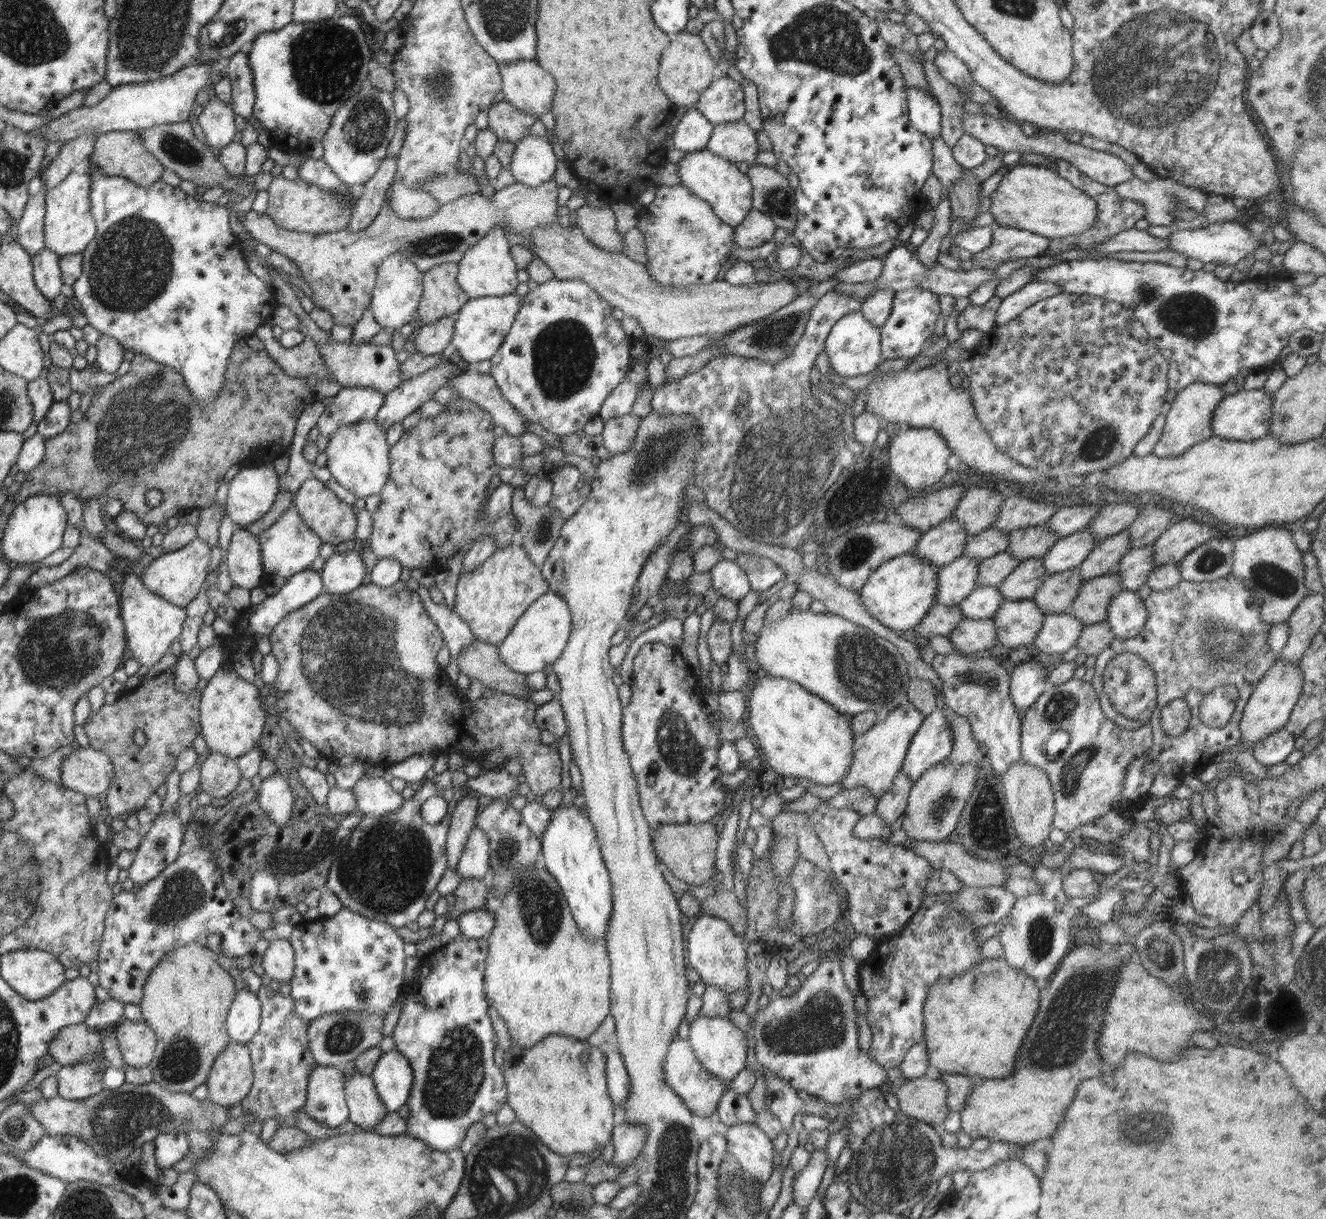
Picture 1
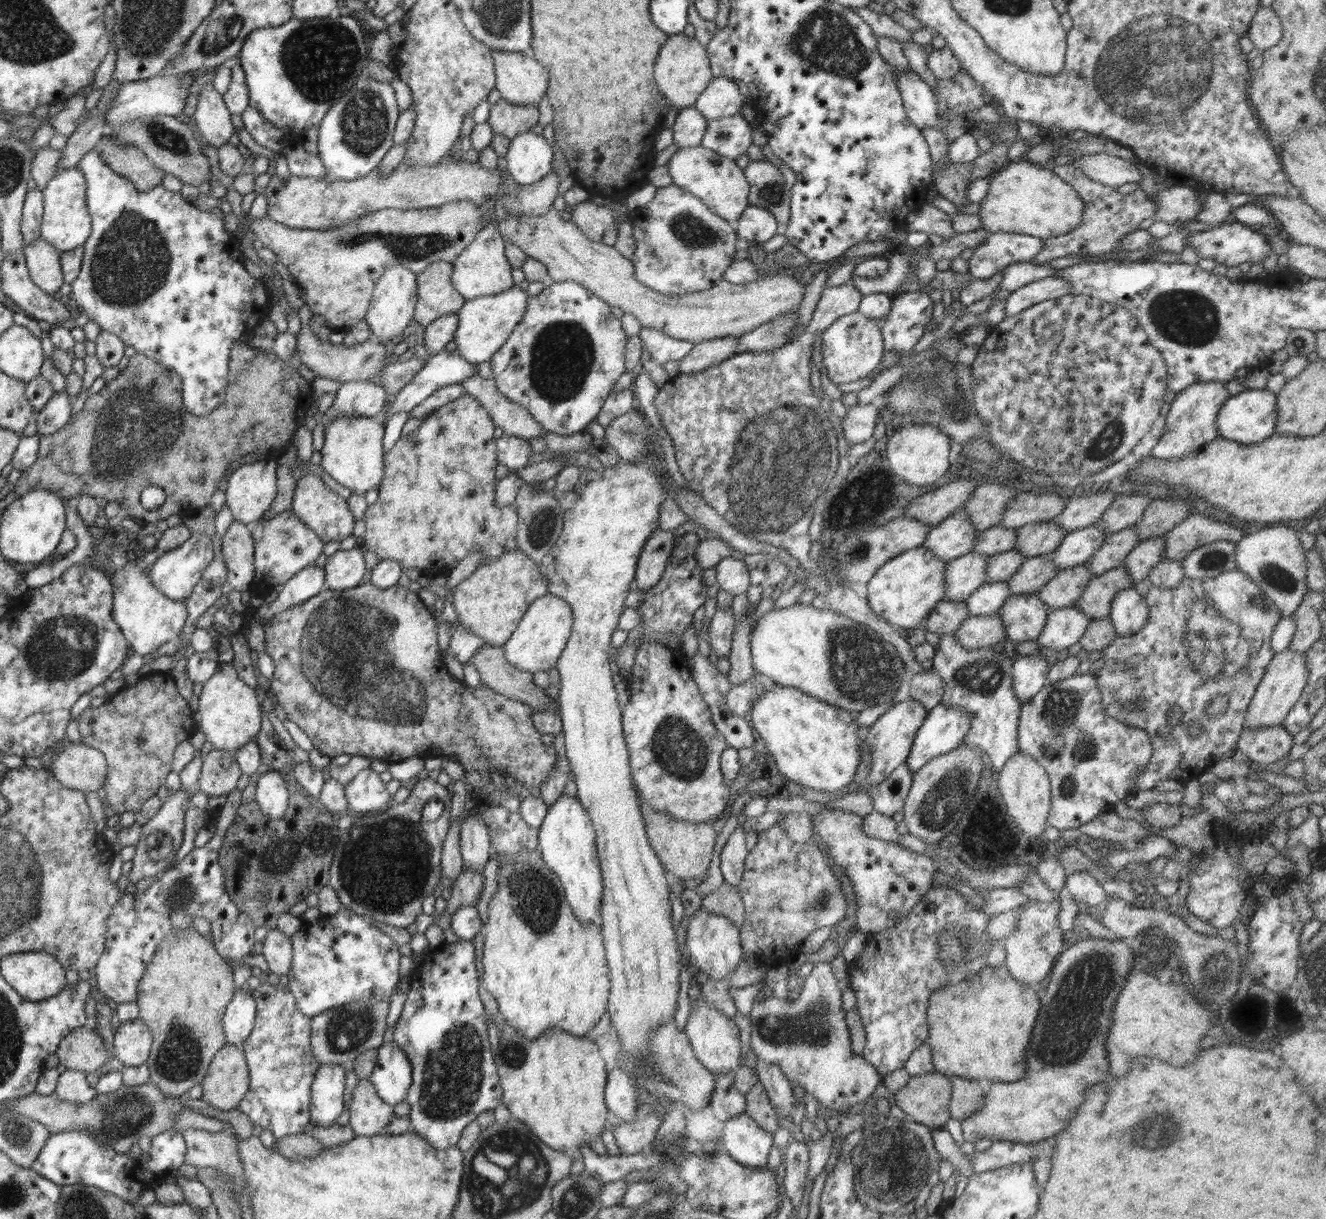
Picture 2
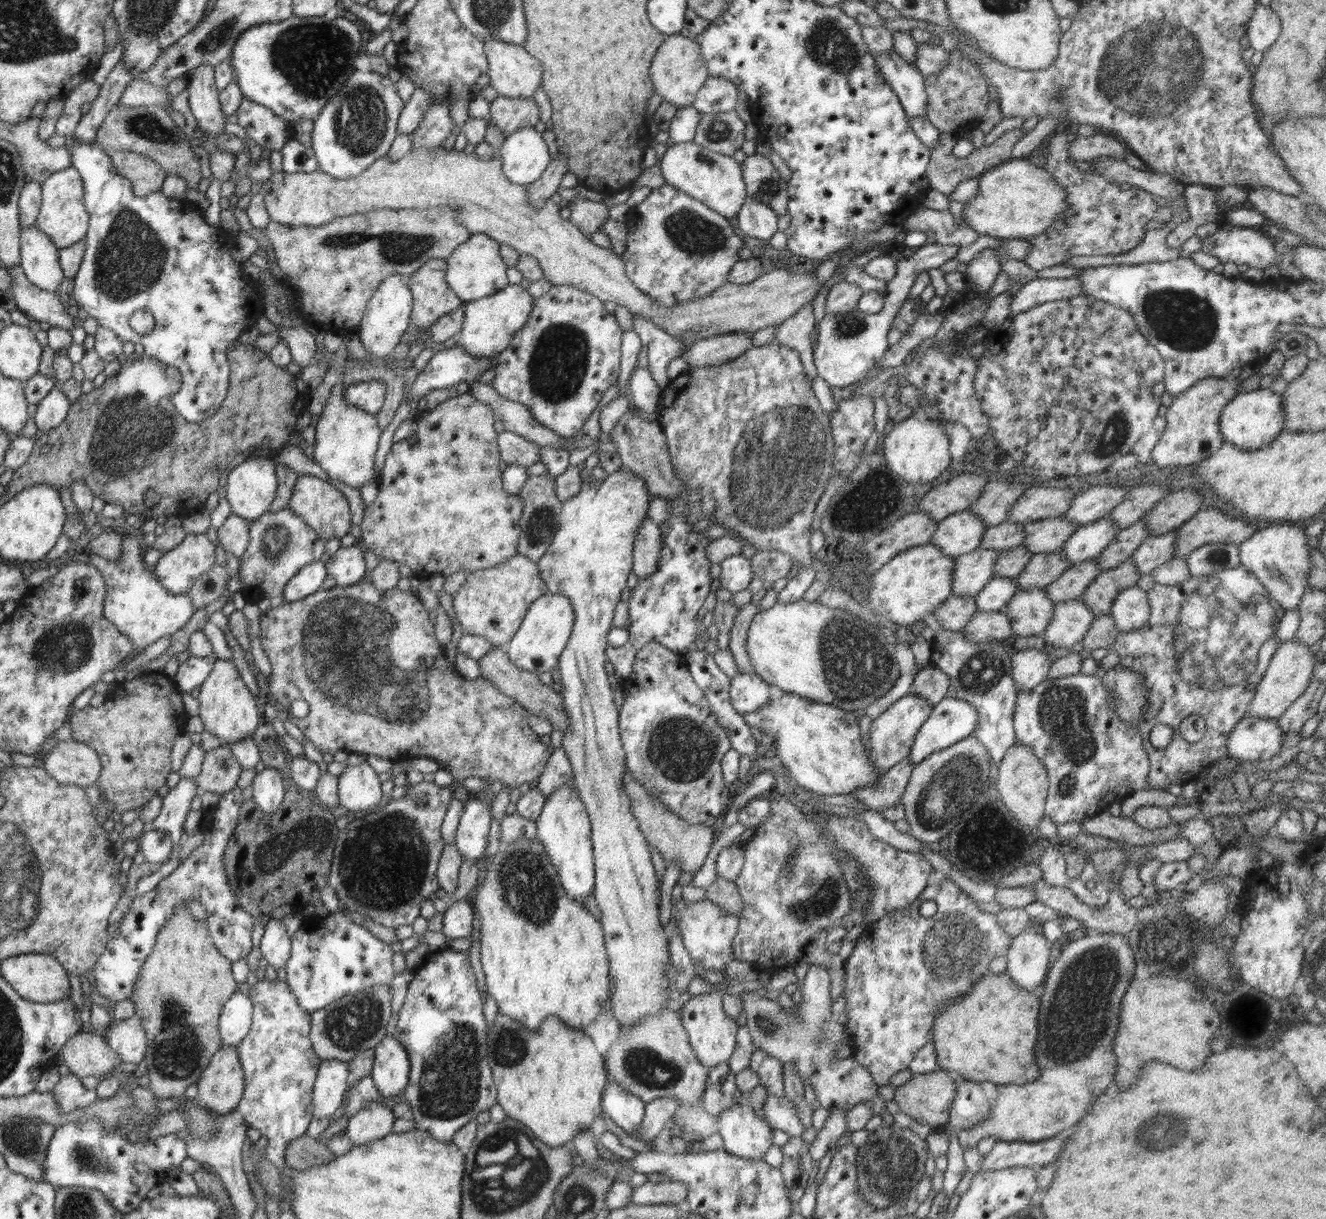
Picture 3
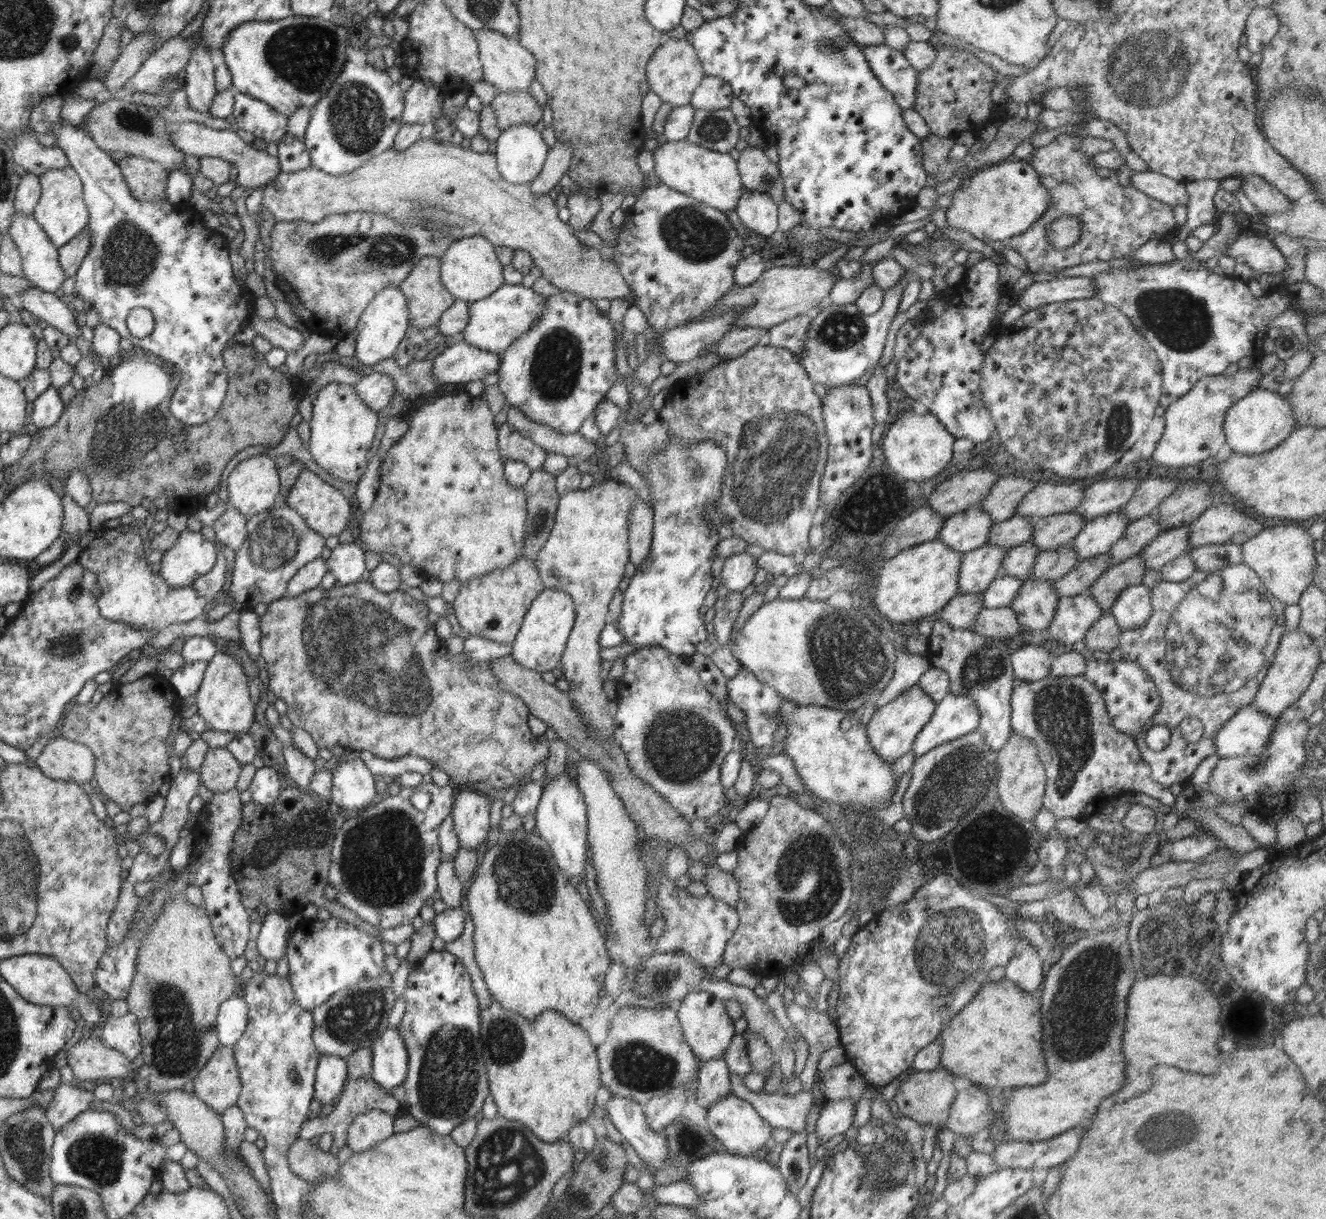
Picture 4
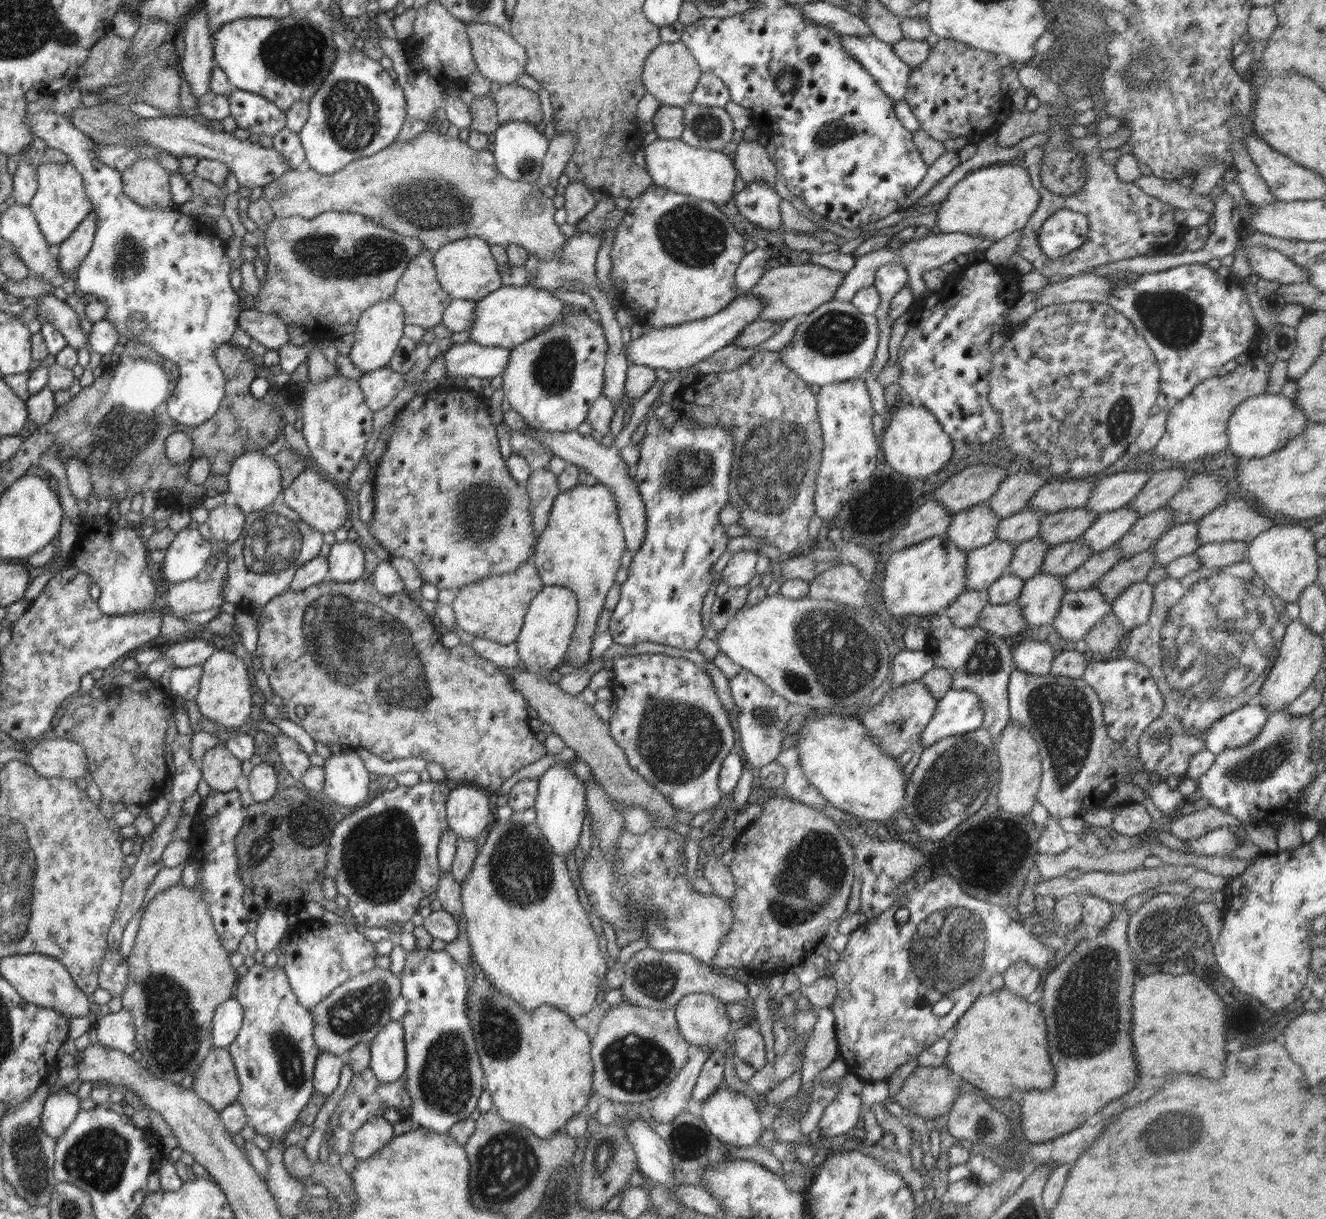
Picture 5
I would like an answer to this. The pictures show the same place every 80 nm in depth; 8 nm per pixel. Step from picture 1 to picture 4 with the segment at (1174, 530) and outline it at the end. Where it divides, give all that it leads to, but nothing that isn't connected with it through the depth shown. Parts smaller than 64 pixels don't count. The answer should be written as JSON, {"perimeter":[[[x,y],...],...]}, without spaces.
{"perimeter":[[[1214,504],[1189,524],[1189,550],[1186,554],[1190,555],[1193,548],[1207,544],[1232,543],[1241,545],[1246,539],[1256,536],[1263,528],[1264,524],[1250,517],[1250,514],[1236,509],[1234,505]]]}

